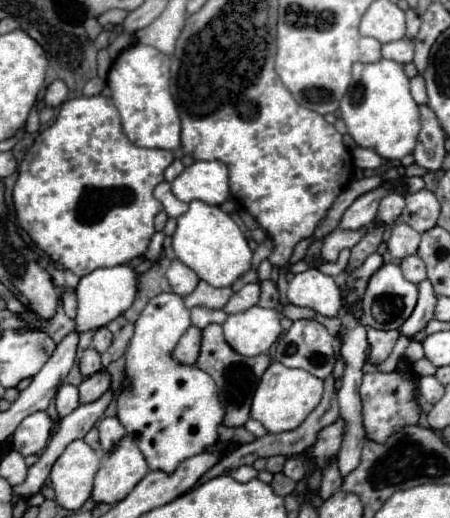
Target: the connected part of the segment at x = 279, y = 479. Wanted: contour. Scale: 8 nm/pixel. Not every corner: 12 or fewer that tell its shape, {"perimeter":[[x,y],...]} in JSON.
{"perimeter":[[276,473],[272,485],[280,497],[290,495],[296,487],[284,473]]}

